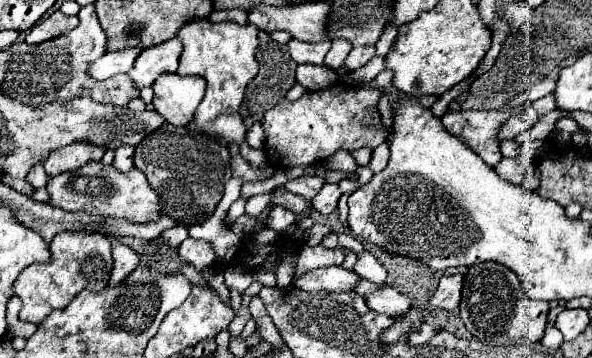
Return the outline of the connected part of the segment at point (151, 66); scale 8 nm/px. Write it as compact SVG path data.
M176 37L162 45L148 47L138 55L132 71L128 71L128 77L132 79L136 89L152 87L152 83L162 73L174 73L178 69L180 53L182 53L182 43Z

